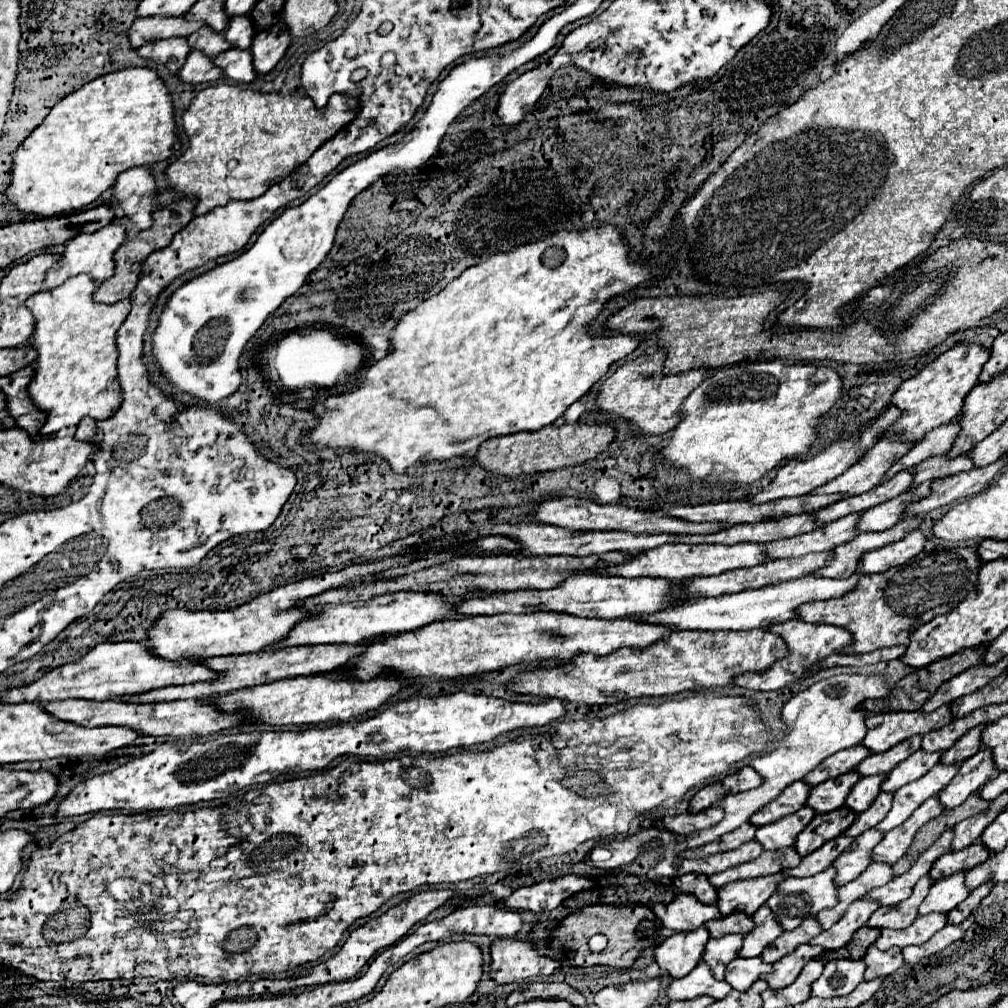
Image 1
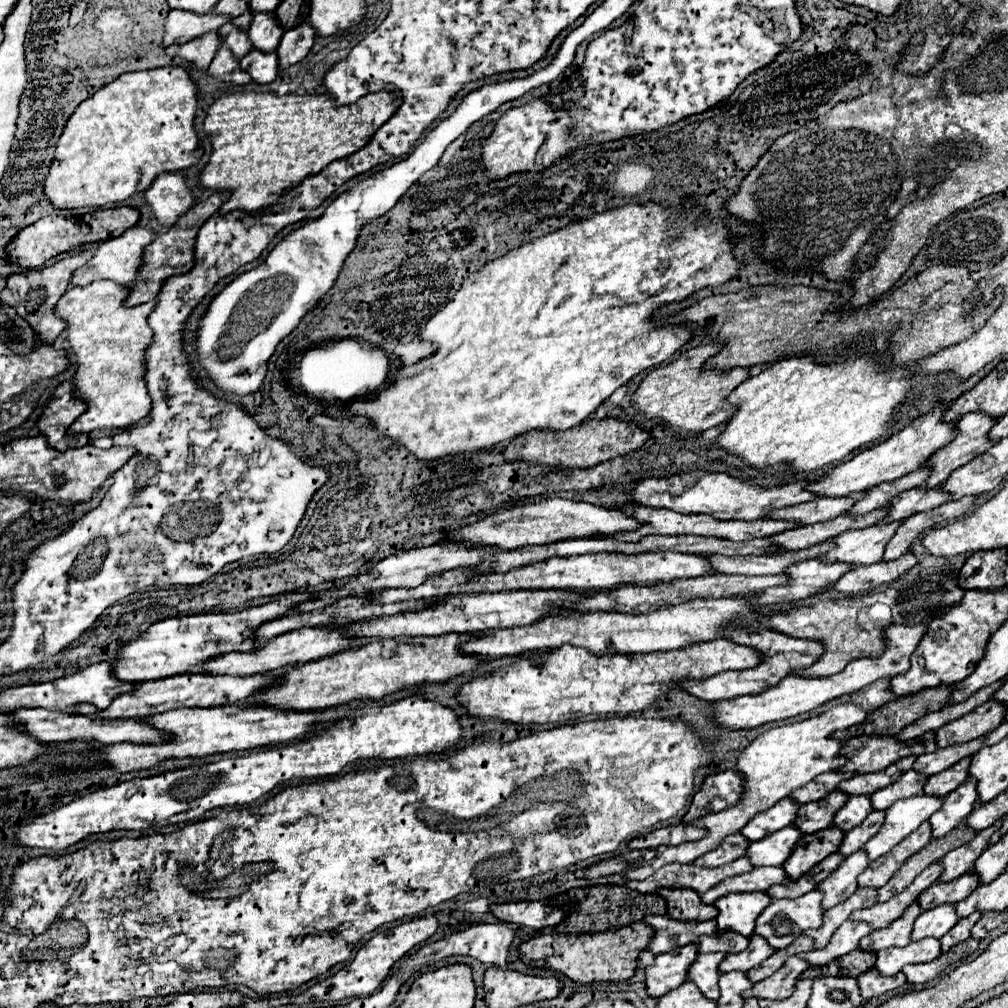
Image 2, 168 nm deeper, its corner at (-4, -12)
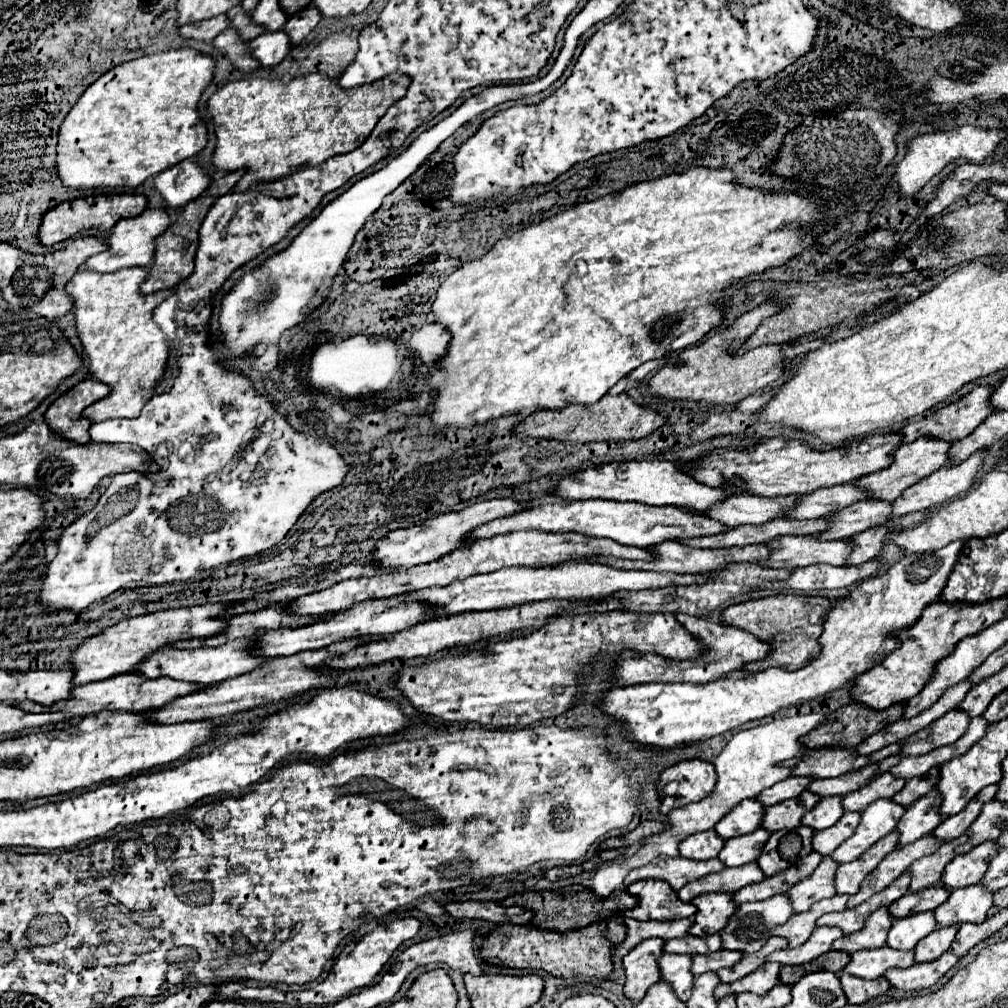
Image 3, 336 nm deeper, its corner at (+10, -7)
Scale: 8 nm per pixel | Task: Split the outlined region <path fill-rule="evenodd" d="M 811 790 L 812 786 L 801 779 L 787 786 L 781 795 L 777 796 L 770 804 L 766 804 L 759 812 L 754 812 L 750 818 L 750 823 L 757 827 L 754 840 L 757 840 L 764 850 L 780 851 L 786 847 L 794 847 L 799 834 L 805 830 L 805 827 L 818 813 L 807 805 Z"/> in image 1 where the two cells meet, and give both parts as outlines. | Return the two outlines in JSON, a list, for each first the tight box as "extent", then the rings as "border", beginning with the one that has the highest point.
[{"extent":[750,779,812,827],"border":[[[804,779],[790,784],[770,804],[766,804],[759,812],[754,812],[750,818],[750,823],[756,827],[766,826],[801,810],[801,808],[807,805],[811,790],[812,786],[807,784]]]},{"extent":[755,805,817,851],"border":[[[805,805],[801,810],[789,814],[777,822],[757,827],[755,839],[764,850],[780,851],[794,847],[797,838],[813,817],[817,815],[811,806]]]}]

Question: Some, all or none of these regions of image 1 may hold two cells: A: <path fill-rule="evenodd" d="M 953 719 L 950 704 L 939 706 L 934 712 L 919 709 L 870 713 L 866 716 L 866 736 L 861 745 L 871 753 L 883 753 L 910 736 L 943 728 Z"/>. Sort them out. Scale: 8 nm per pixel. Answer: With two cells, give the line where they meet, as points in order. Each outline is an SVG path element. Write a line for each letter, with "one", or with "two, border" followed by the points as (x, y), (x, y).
A: one

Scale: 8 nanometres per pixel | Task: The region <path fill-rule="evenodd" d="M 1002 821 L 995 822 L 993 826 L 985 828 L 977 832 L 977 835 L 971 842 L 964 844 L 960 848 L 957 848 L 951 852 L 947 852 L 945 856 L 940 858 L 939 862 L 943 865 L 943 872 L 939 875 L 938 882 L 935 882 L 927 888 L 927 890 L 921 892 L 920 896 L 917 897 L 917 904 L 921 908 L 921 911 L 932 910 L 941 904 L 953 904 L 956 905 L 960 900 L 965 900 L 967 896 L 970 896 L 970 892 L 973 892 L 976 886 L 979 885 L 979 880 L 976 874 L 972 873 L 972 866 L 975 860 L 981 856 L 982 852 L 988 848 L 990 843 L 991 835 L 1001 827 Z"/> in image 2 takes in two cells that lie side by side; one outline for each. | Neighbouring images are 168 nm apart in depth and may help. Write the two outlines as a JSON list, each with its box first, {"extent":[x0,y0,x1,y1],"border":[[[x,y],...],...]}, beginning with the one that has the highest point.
[{"extent":[938,821,1002,882],"border":[[[1002,821],[995,822],[993,826],[977,832],[977,835],[971,842],[964,844],[945,856],[940,858],[939,862],[943,865],[943,872],[939,875],[938,882],[951,882],[960,878],[963,874],[970,873],[975,860],[981,856],[982,852],[988,848],[991,835],[1001,827]]]},{"extent":[916,872,980,911],"border":[[[970,872],[951,882],[935,882],[927,890],[921,892],[916,902],[921,911],[932,910],[941,904],[956,905],[960,900],[965,900],[967,896],[970,896],[970,892],[973,892],[976,886],[980,886],[978,877]]]}]

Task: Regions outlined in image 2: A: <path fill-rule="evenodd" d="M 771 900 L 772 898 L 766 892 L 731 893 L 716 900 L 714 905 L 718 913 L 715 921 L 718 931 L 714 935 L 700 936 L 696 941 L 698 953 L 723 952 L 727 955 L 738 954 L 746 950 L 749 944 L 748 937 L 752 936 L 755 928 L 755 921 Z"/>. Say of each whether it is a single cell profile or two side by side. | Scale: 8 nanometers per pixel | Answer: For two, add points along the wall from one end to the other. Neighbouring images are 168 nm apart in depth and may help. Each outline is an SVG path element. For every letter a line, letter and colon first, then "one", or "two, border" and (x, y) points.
A: two, border (717, 932), (736, 931), (747, 937)

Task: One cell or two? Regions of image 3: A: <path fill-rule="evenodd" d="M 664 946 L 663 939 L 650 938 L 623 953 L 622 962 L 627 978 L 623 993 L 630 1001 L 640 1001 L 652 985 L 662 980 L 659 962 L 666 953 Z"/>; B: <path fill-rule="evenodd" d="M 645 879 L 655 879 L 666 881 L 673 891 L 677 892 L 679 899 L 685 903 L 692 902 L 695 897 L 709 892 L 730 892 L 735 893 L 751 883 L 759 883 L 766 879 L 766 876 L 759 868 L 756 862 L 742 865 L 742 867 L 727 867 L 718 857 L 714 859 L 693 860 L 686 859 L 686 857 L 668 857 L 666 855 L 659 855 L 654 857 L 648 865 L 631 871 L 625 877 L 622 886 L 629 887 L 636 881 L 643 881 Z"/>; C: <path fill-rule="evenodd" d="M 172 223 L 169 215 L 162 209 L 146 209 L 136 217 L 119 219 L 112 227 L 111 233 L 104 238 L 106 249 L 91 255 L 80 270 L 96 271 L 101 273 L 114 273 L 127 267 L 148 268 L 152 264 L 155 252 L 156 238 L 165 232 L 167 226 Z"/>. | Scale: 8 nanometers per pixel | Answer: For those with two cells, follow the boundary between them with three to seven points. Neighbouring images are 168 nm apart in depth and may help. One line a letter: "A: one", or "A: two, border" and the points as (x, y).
A: one
B: two, border (726, 866), (721, 870), (710, 872), (687, 882), (677, 892)
C: one

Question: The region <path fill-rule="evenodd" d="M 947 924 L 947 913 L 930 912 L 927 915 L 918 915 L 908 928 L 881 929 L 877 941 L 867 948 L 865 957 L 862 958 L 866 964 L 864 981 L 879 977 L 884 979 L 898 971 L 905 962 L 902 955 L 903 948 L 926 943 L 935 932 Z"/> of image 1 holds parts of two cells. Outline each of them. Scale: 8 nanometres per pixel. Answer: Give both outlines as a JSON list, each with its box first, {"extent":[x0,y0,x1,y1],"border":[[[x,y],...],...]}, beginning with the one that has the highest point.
[{"extent":[874,912,948,951],"border":[[[930,912],[927,915],[918,915],[908,928],[893,930],[881,929],[880,936],[874,942],[879,950],[886,951],[888,948],[924,944],[930,940],[935,932],[948,924],[947,913]]]},{"extent":[862,943,904,981],"border":[[[875,943],[870,948],[867,948],[865,957],[862,958],[866,964],[864,973],[864,981],[871,981],[874,978],[881,979],[898,971],[899,967],[904,964],[902,949],[899,947],[888,948],[888,950],[879,950]]]}]

